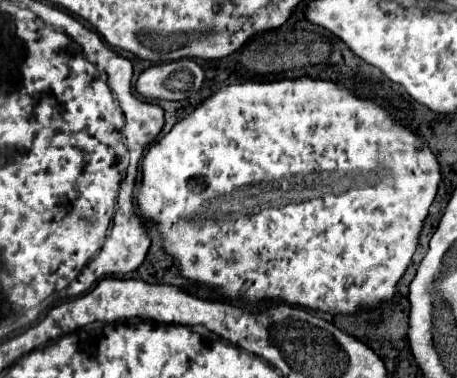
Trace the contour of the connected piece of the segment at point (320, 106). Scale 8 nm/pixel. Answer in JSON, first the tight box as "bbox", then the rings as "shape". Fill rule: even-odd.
{"bbox":[137,77,441,313],"shape":[[[309,77],[281,79],[273,83],[227,85],[219,89],[191,115],[181,119],[163,139],[151,145],[143,157],[141,169],[143,179],[137,199],[139,209],[145,217],[157,221],[163,247],[181,263],[181,275],[211,287],[219,287],[221,293],[235,303],[291,303],[329,313],[355,313],[361,307],[375,307],[393,297],[395,285],[417,249],[421,225],[429,213],[441,181],[437,157],[429,151],[425,141],[393,121],[391,115],[377,103],[359,99],[331,81],[315,81]]]}

